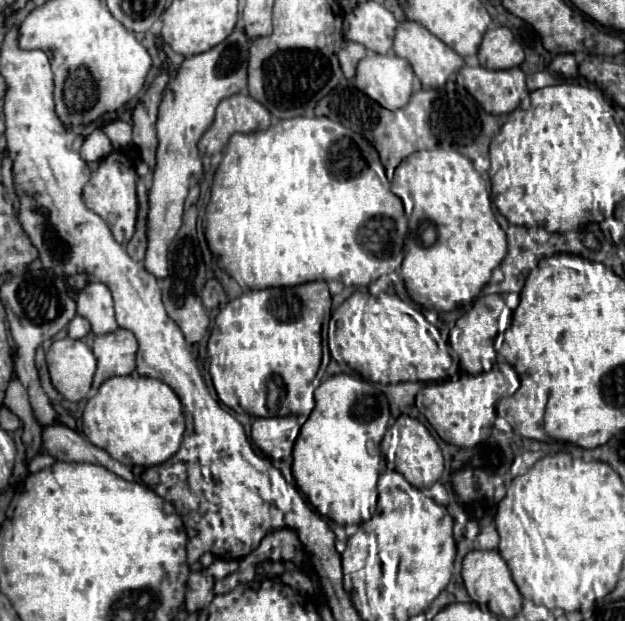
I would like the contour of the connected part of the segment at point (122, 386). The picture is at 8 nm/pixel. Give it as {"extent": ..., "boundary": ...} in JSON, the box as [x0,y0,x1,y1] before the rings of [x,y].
{"extent":[82,374,184,466],"boundary":[[[138,374],[108,378],[86,402],[82,432],[98,448],[126,466],[156,466],[176,454],[184,434],[182,406],[174,390],[154,378]]]}

